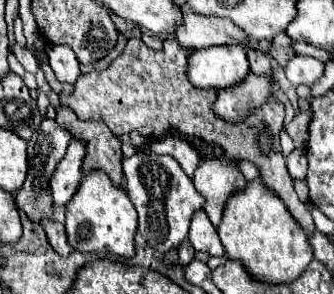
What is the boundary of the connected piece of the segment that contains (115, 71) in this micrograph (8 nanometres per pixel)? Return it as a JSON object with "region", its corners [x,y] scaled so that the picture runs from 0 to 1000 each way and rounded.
{"region":[[[500,122],[494,156],[482,177],[452,170],[446,156],[428,150],[422,129],[392,129],[368,170],[368,184],[356,197],[338,204],[332,224],[320,224],[314,238],[278,238],[266,252],[243,252],[225,279],[225,306],[213,320],[177,320],[183,354],[207,361],[225,374],[225,388],[249,408],[266,401],[290,401],[308,408],[326,442],[350,463],[350,456],[386,456],[392,442],[416,449],[428,469],[488,469],[494,456],[530,449],[554,469],[566,463],[590,463],[608,469],[620,483],[644,483],[656,490],[692,537],[710,544],[746,544],[757,558],[775,565],[781,578],[781,612],[793,633],[805,633],[811,646],[823,646],[835,660],[835,673],[853,687],[853,701],[865,707],[865,721],[877,728],[877,741],[907,769],[907,782],[919,796],[931,796],[943,782],[937,741],[925,728],[925,714],[913,707],[913,694],[889,673],[883,646],[877,646],[877,612],[859,585],[859,558],[853,537],[841,524],[841,497],[835,497],[835,449],[847,435],[847,401],[853,401],[853,367],[841,347],[829,340],[799,340],[787,361],[763,367],[722,422],[686,422],[668,401],[638,395],[632,367],[650,340],[650,306],[602,306],[584,299],[560,265],[554,265],[554,238],[560,238],[560,197],[536,190],[536,143],[524,122]]]}

